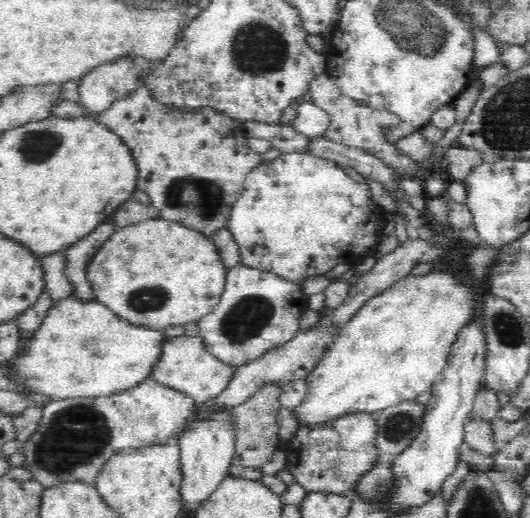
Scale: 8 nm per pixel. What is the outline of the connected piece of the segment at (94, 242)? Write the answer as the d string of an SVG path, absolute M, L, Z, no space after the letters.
M105 223L97 227L91 235L77 241L64 252L65 263L63 263L63 276L69 282L70 295L82 301L95 300L92 286L88 281L88 268L93 257L99 252L105 239L113 233L113 225Z

